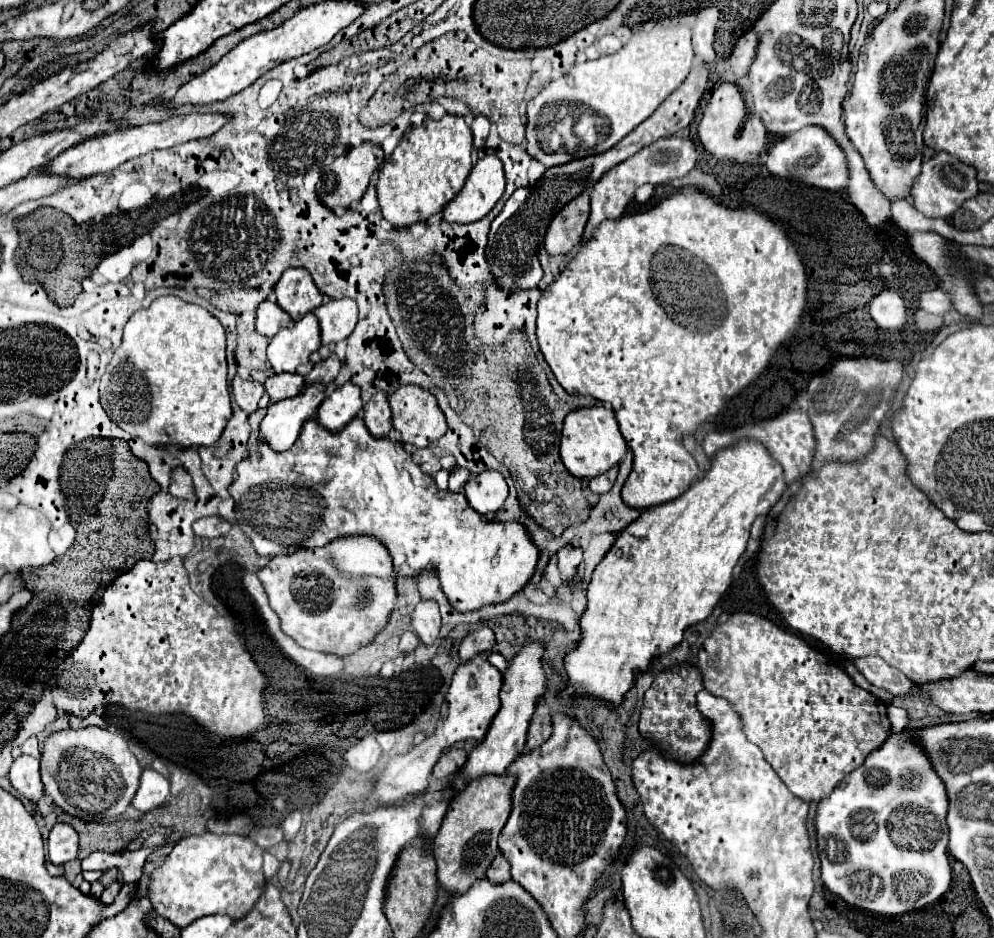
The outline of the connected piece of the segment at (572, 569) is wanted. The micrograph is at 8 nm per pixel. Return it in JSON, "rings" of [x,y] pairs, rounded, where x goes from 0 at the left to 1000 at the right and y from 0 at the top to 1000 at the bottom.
{"rings":[[[565,583],[565,587],[561,587],[561,607],[565,611],[565,619],[567,622],[575,622],[579,619],[579,604],[586,598],[586,583]]]}

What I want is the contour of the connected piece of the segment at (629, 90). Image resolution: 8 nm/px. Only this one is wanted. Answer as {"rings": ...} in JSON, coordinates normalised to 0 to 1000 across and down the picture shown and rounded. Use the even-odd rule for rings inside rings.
{"rings":[[[658,25],[654,31],[640,35],[622,57],[604,61],[600,65],[588,65],[577,69],[571,80],[561,86],[555,86],[547,93],[533,110],[531,110],[531,133],[529,133],[529,148],[531,148],[531,163],[541,170],[547,178],[567,176],[579,167],[588,167],[594,163],[606,163],[618,157],[626,146],[630,146],[636,138],[640,138],[646,129],[650,129],[660,114],[690,84],[694,69],[698,63],[696,46],[694,46],[694,31],[690,27],[668,27]],[[567,110],[584,110],[592,118],[608,125],[612,129],[612,144],[610,148],[596,157],[594,163],[571,163],[571,161],[557,161],[549,163],[545,157],[545,138],[557,131],[559,114]]]}

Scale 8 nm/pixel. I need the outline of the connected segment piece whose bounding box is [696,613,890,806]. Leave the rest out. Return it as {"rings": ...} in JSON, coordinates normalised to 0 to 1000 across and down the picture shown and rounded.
{"rings":[[[738,654],[730,664],[722,666],[704,690],[700,709],[708,717],[710,737],[738,752],[746,762],[751,786],[767,799],[771,811],[787,826],[793,841],[813,854],[814,859],[817,854],[823,856],[833,850],[895,784],[891,752],[883,743],[863,732],[841,705],[815,690],[807,679],[765,656]]]}

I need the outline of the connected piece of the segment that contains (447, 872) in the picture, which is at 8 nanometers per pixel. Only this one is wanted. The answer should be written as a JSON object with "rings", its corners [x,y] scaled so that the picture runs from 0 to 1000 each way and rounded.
{"rings":[[[487,826],[455,852],[447,877],[435,899],[435,909],[441,922],[441,941],[453,954],[465,954],[481,937],[489,935],[493,920],[501,912],[501,890],[513,869],[515,839],[517,830],[513,830],[513,826]]]}

